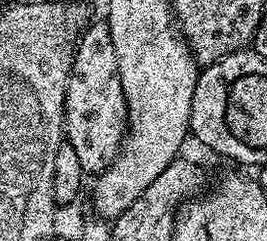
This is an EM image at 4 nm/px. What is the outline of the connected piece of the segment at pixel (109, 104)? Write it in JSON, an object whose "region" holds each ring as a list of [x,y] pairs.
{"region":[[[106,22],[88,23],[75,46],[71,77],[65,90],[63,130],[66,143],[73,146],[84,173],[101,173],[119,157],[123,138],[127,135],[127,99],[125,90],[121,90],[113,34],[109,34]]]}

